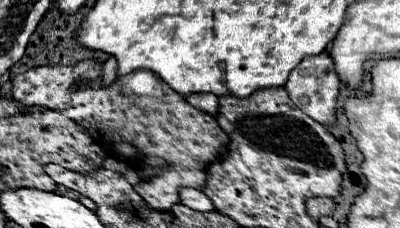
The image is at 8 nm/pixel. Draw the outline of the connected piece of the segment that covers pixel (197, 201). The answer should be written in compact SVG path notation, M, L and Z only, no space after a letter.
M180 188L178 194L180 194L180 204L184 204L192 210L198 210L198 212L212 212L214 210L208 196L200 194L200 190L196 190L196 188Z

